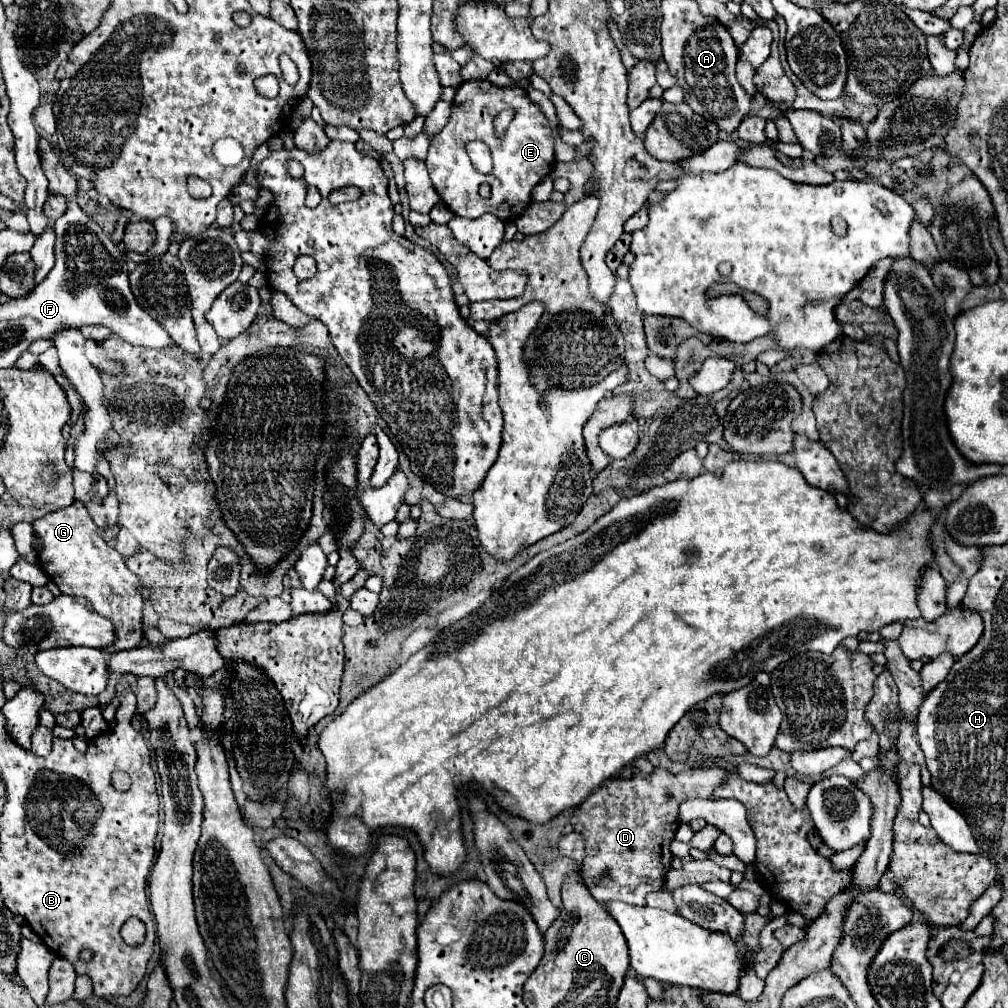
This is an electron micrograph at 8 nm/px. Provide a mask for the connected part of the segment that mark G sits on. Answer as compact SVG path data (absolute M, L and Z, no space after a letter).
M75 500L71 506L65 506L57 512L47 514L45 518L35 520L33 530L43 540L39 564L47 572L47 576L59 586L63 594L87 598L97 614L109 618L117 628L117 640L113 646L107 646L105 652L115 654L141 646L141 642L145 640L141 622L145 598L141 594L141 582L131 570L127 570L123 556L99 536L97 526L91 520L83 502Z

